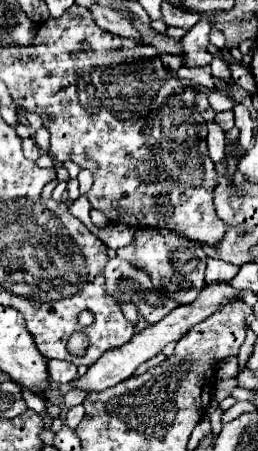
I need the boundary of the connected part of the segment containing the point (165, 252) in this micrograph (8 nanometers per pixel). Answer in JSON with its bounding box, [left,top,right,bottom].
[116,229,208,303]

